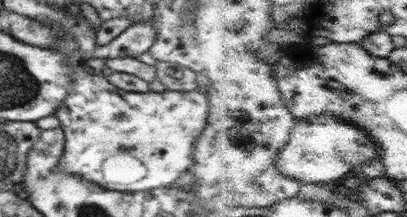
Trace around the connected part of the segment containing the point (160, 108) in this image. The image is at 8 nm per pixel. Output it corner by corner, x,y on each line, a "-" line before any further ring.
45,19
41,24
48,27
57,35
57,38
61,38
61,43
51,49
77,62
77,65
73,67
69,93
54,114
60,120
65,135
65,150
57,164
57,169
79,175
105,189
139,192
169,187
169,184
173,184
181,174
185,174
195,164
195,158
193,158
195,140
201,136
203,128
207,126
207,114
209,114
207,94
201,91
166,90
163,94
154,91
127,92
121,90
113,86
103,74
93,75
83,70
81,66
84,61
79,60
82,52
79,43
75,35
70,34
62,24
52,22
51,19

